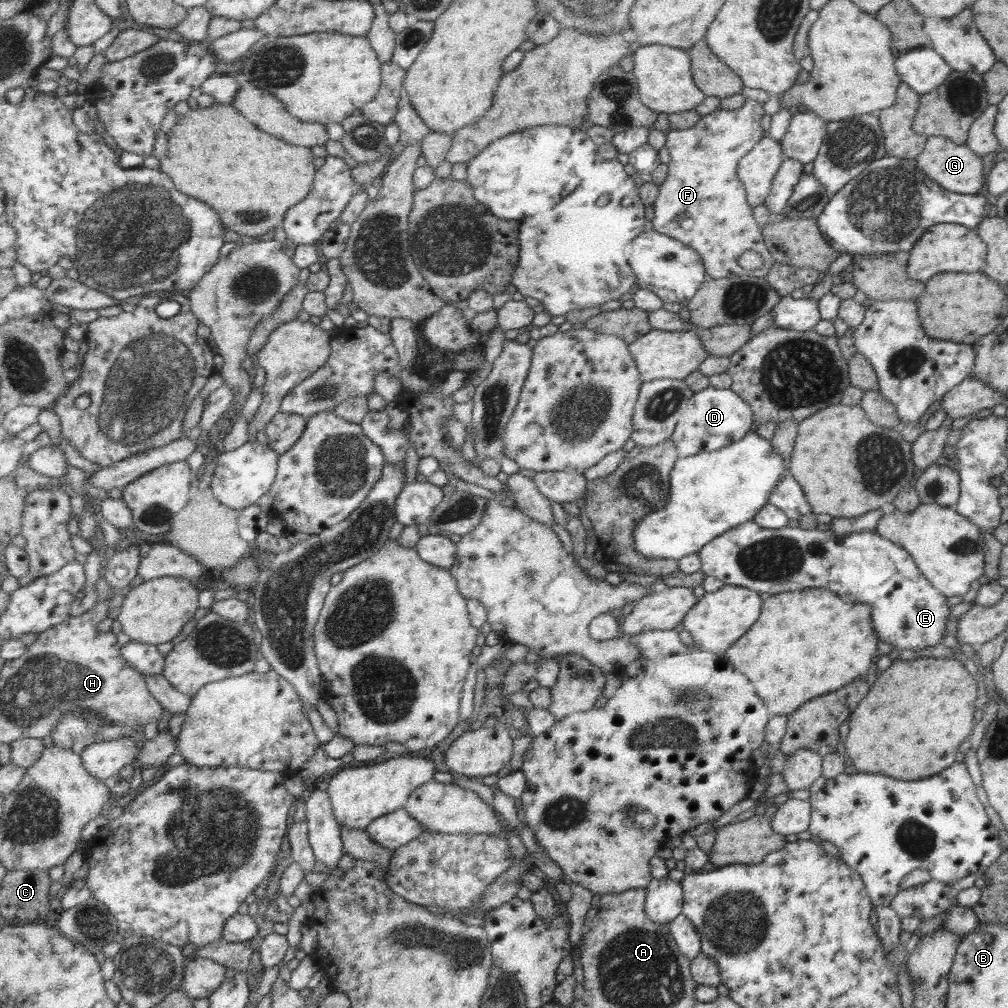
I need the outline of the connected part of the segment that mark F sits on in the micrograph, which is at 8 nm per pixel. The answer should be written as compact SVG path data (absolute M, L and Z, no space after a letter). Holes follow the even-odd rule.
M747 98L745 103L736 110L716 109L703 115L696 126L690 129L672 130L669 132L667 148L671 152L670 176L661 186L661 194L655 206L655 218L650 227L662 234L681 240L693 248L705 262L705 272L711 279L730 279L733 277L750 276L766 277L776 262L763 241L761 228L752 216L753 208L749 206L742 181L737 177L737 167L753 147L762 139L765 130L761 127L764 116L763 104ZM749 251L759 253L764 260L761 268L751 272L738 264L741 254Z

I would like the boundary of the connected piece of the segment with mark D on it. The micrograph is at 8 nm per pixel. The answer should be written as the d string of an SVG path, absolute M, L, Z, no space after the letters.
M704 388L691 396L672 440L677 444L681 458L720 451L749 434L752 422L755 421L753 416L748 402L732 388Z

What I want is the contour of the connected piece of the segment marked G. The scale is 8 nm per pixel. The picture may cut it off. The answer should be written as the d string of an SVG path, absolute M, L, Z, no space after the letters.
M930 136L926 140L926 146L920 156L915 159L916 167L924 172L940 187L949 192L957 194L978 194L979 190L986 186L985 178L989 169L989 162L986 158L974 155L970 148L964 145L952 143L950 139L942 136Z

